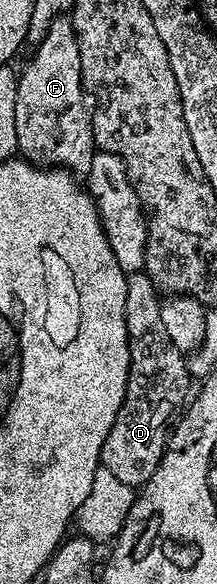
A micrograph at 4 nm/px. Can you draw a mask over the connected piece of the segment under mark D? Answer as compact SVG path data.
M144 270L128 272L125 280L129 380L121 408L103 441L100 466L109 469L129 487L137 489L146 483L159 465L171 434L171 424L190 398L191 376L186 356L175 349L175 345L171 345L171 337L167 337L167 328L161 316L161 299L153 282Z

